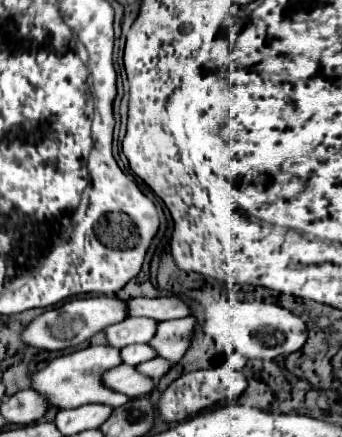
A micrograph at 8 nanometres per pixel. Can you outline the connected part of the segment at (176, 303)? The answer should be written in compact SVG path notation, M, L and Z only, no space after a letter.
M176 295L172 297L158 297L158 299L128 299L128 311L130 317L152 317L158 321L168 321L168 319L180 319L188 317L192 309Z

